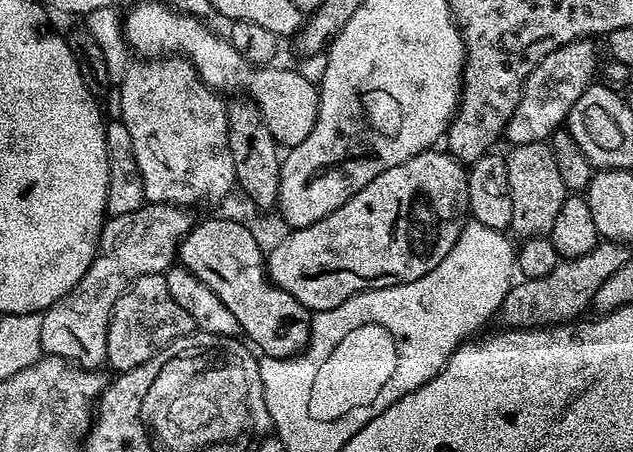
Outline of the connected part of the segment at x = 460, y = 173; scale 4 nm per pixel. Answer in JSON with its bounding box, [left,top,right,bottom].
[266,151,470,313]

